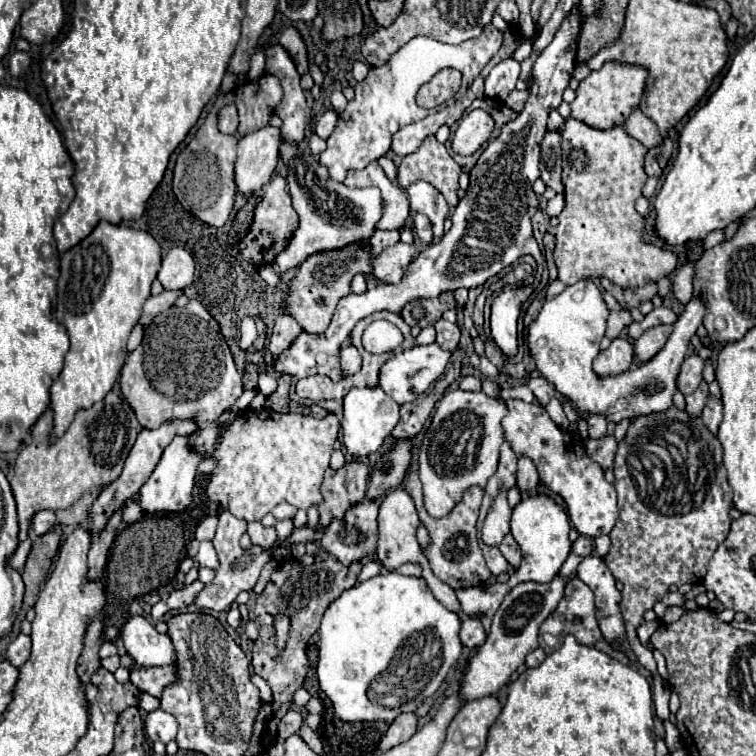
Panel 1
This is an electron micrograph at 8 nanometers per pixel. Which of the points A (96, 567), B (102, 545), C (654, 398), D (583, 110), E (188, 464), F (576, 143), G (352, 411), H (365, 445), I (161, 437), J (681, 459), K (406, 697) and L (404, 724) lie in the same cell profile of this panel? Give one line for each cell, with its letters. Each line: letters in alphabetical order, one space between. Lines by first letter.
A B
C
D
E
F
G H
I
J
K
L

